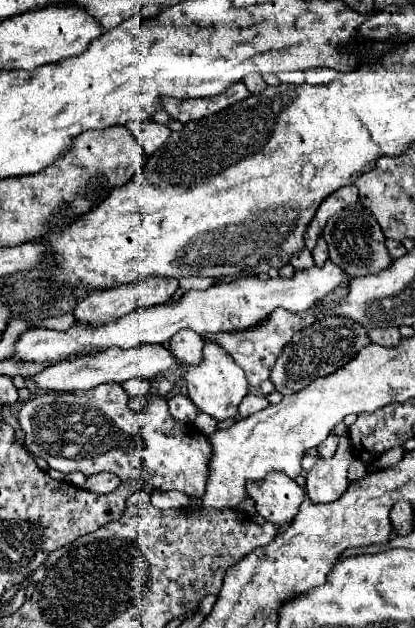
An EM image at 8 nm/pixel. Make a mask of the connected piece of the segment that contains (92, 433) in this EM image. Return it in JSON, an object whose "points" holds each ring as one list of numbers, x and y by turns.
{"points":[[106,382,86,392,48,392,26,400,16,420,24,430,24,446,36,458,44,458,50,468,64,474,82,472,90,476,98,472,112,472,122,482,142,480,146,486,154,486,156,490,180,490,188,496,204,494,204,484,208,478,210,442,194,424,176,422,168,412,166,400,158,394,148,396,148,406,144,412,134,412,128,406,128,396,122,386,114,382]]}

